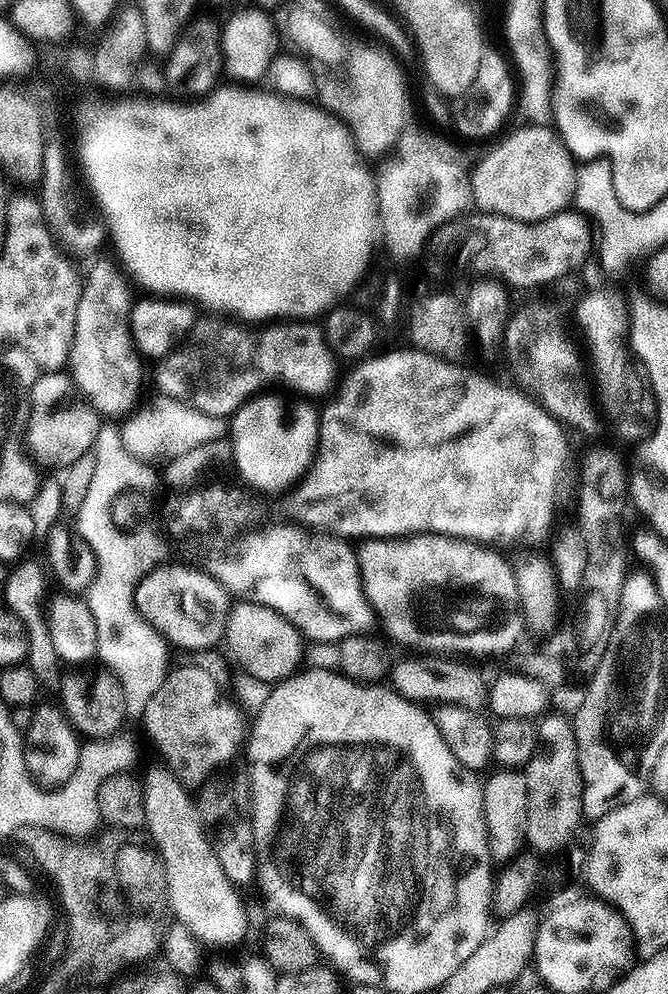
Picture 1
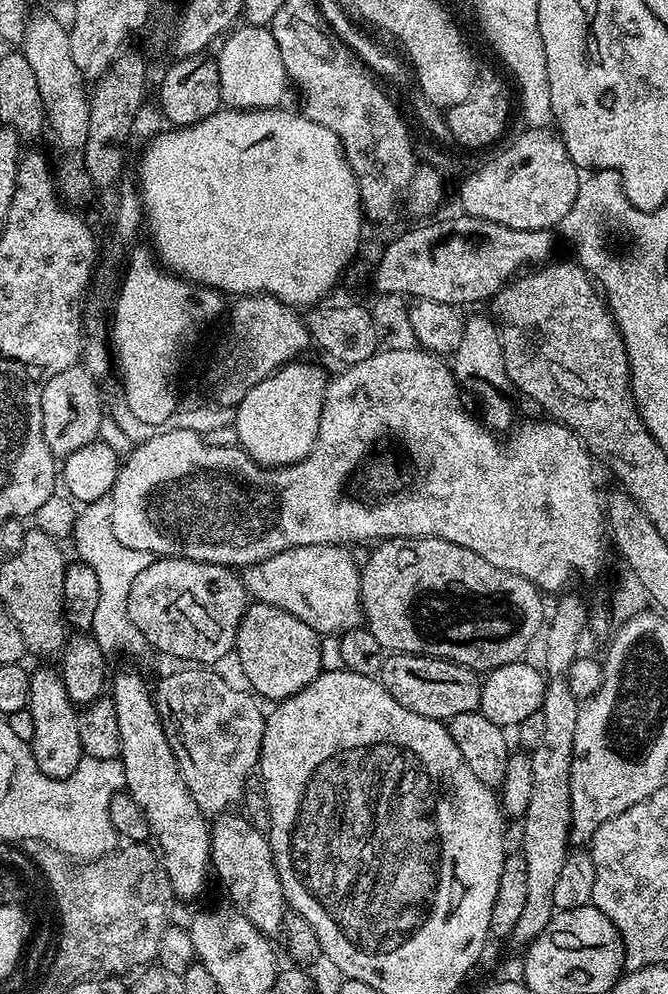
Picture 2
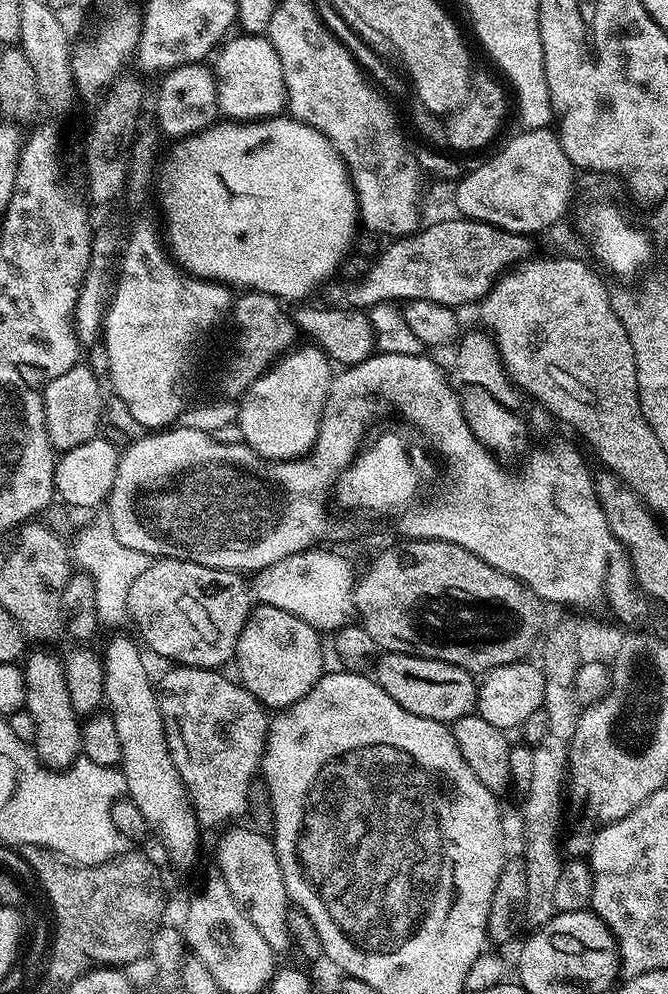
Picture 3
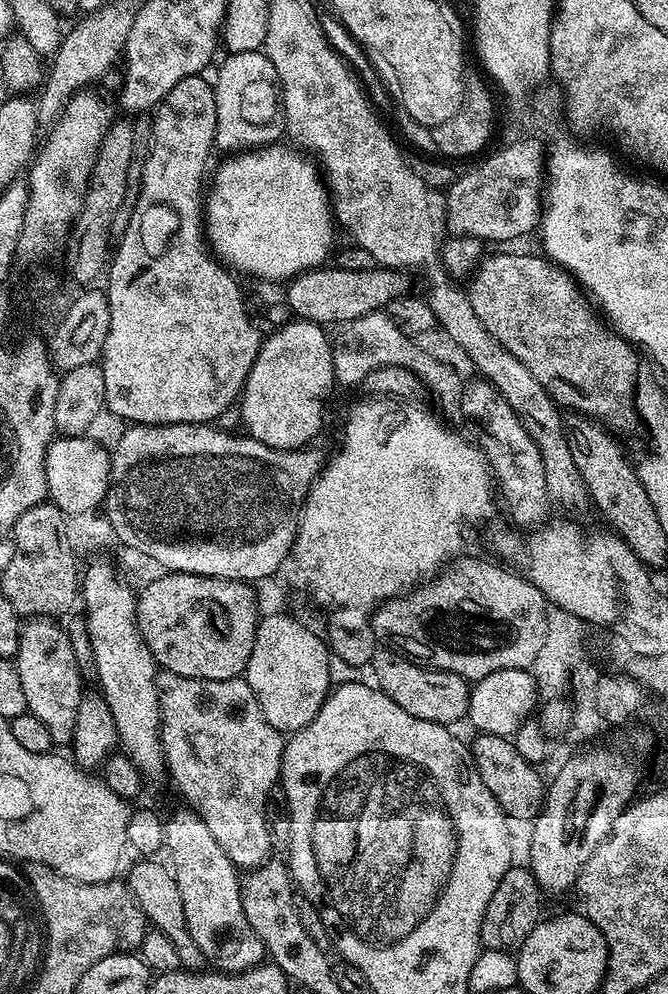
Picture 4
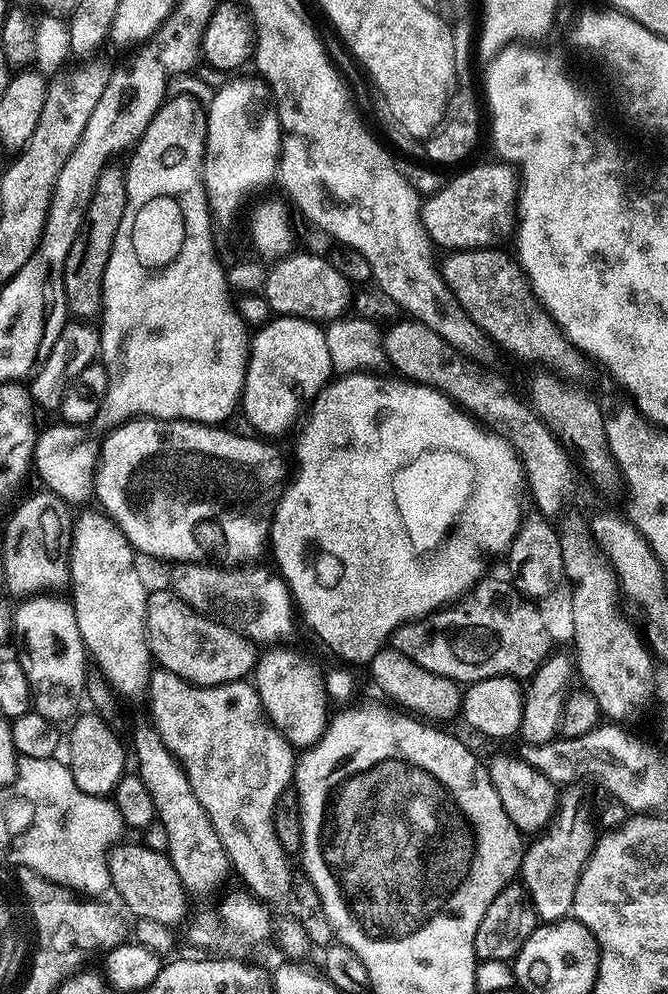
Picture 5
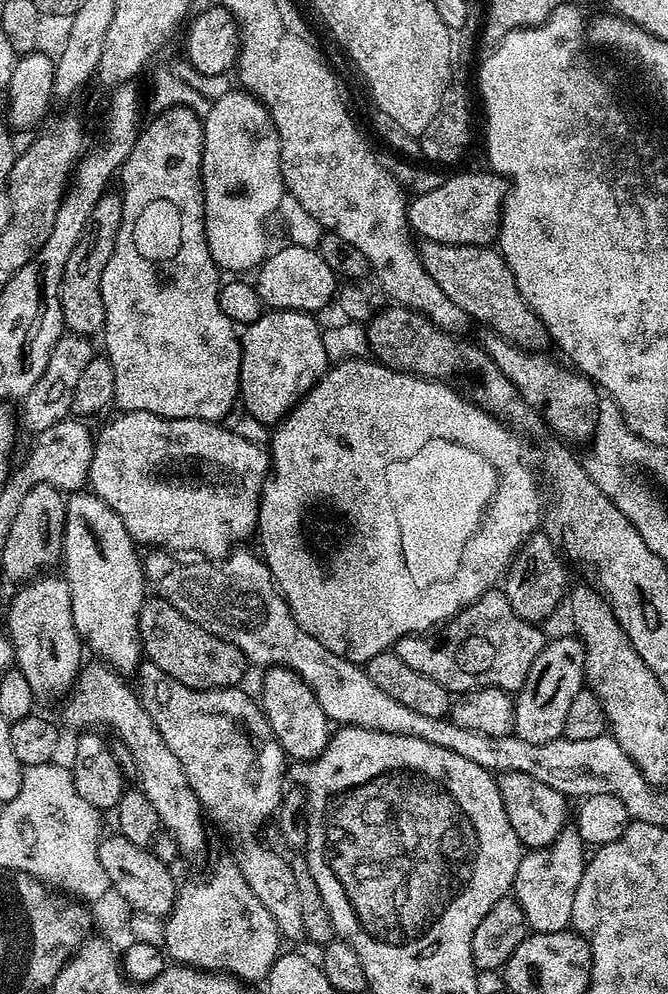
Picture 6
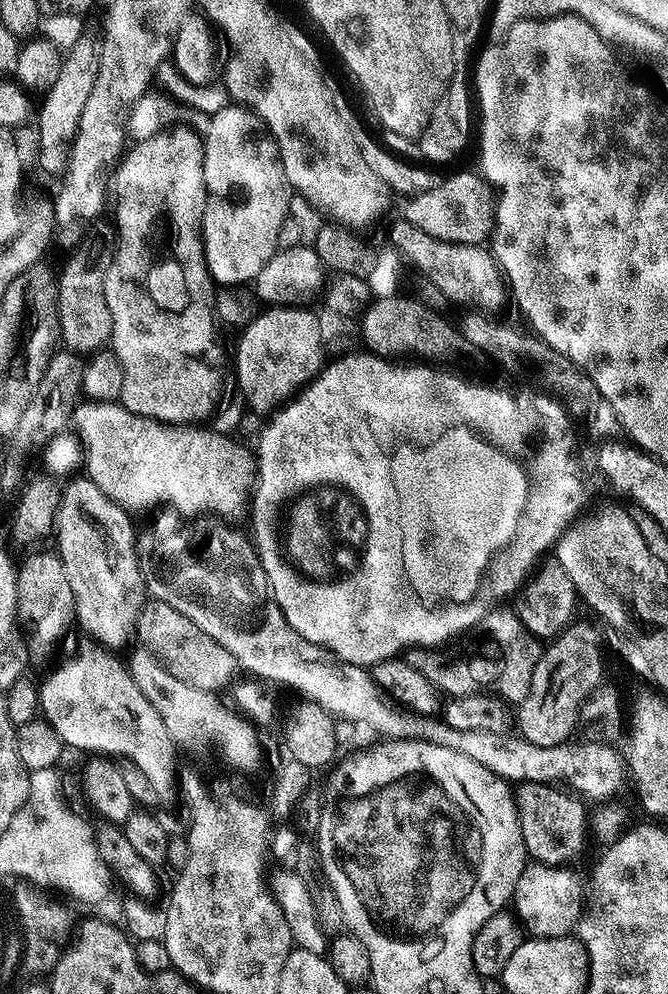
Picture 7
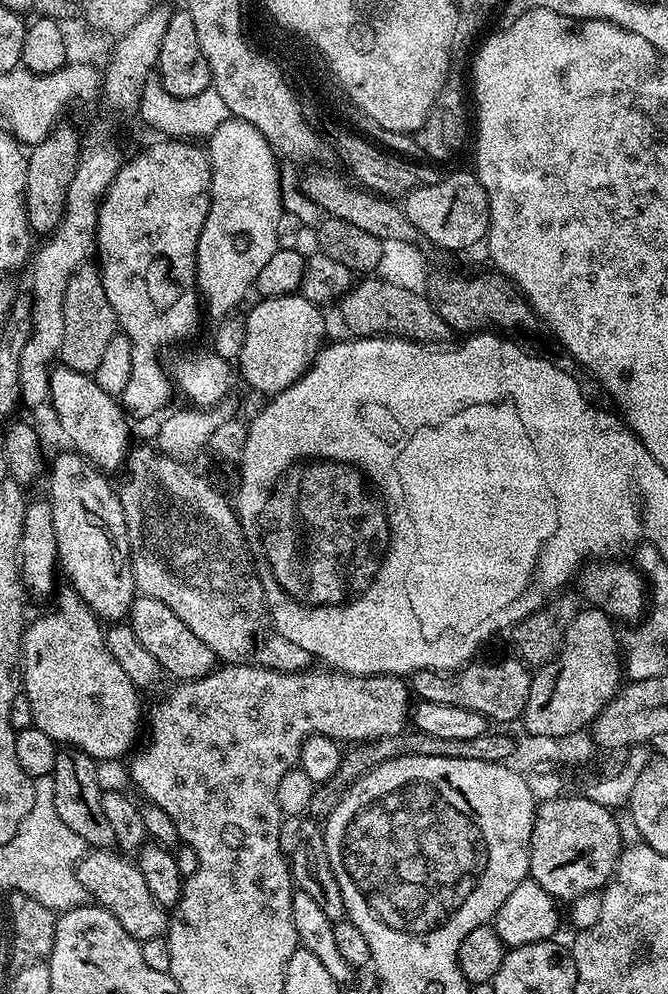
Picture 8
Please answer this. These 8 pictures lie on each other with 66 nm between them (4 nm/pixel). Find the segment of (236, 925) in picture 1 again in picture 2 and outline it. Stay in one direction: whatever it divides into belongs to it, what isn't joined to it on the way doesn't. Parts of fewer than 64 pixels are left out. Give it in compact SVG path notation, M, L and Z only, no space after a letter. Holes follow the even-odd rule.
M120 672L115 676L116 673L110 680L110 699L114 702L114 712L118 714L118 759L125 768L125 789L134 802L144 809L151 835L160 836L155 847L162 857L173 893L192 900L207 886L208 874L210 878L212 854L209 821L198 810L198 802L194 802L182 778L178 762L170 750L166 730L162 730L150 688L144 685L143 678L136 672Z

